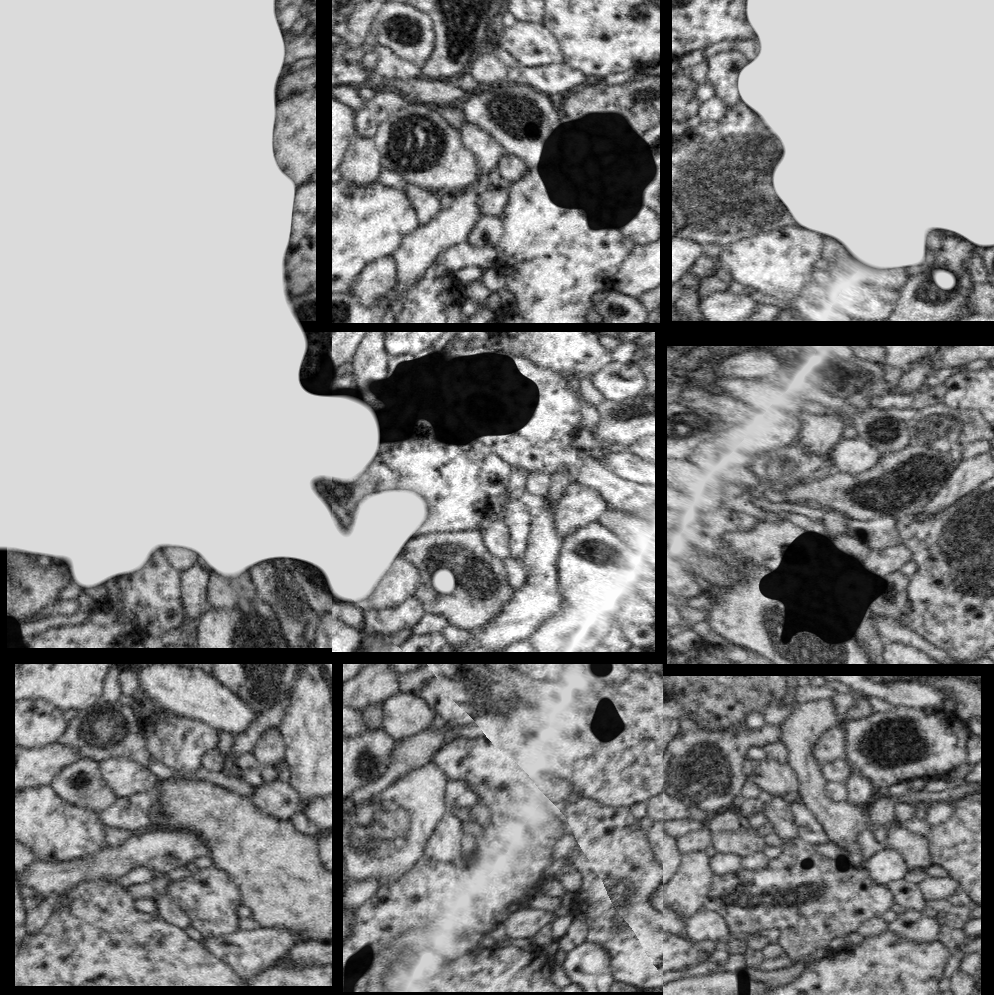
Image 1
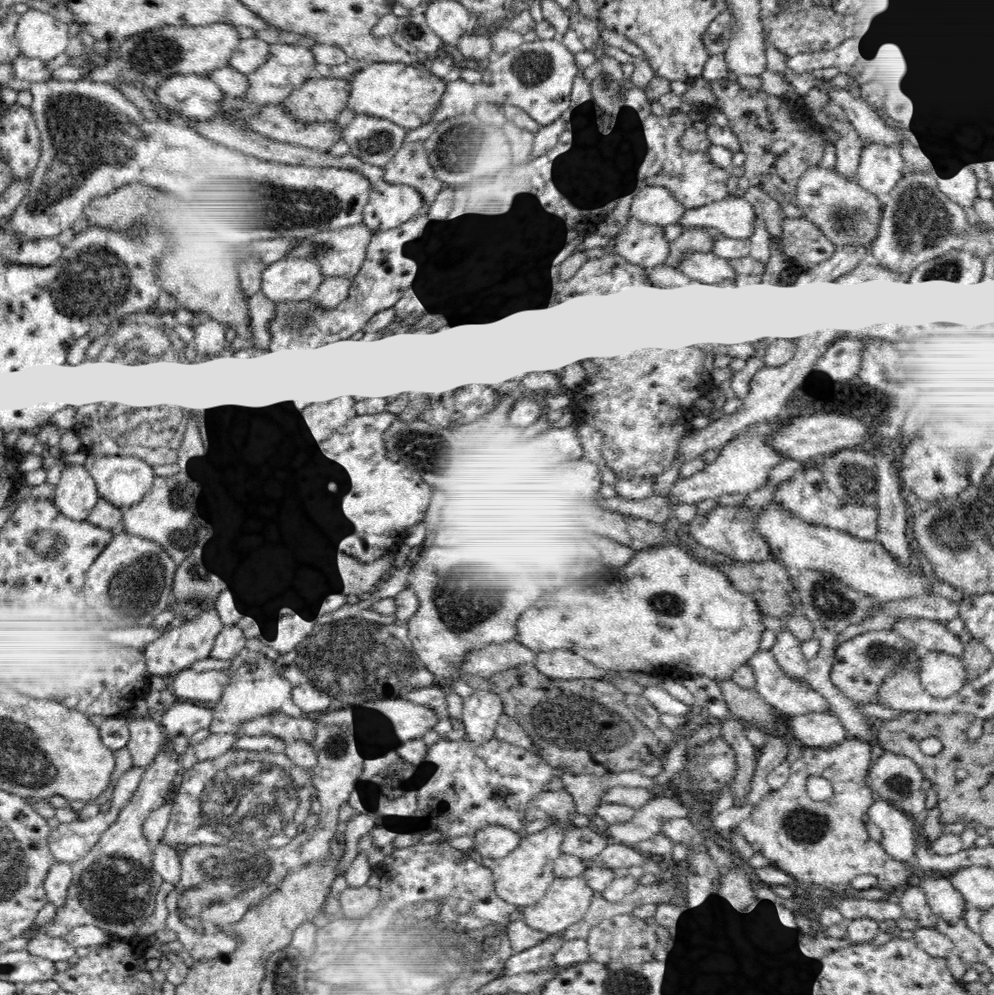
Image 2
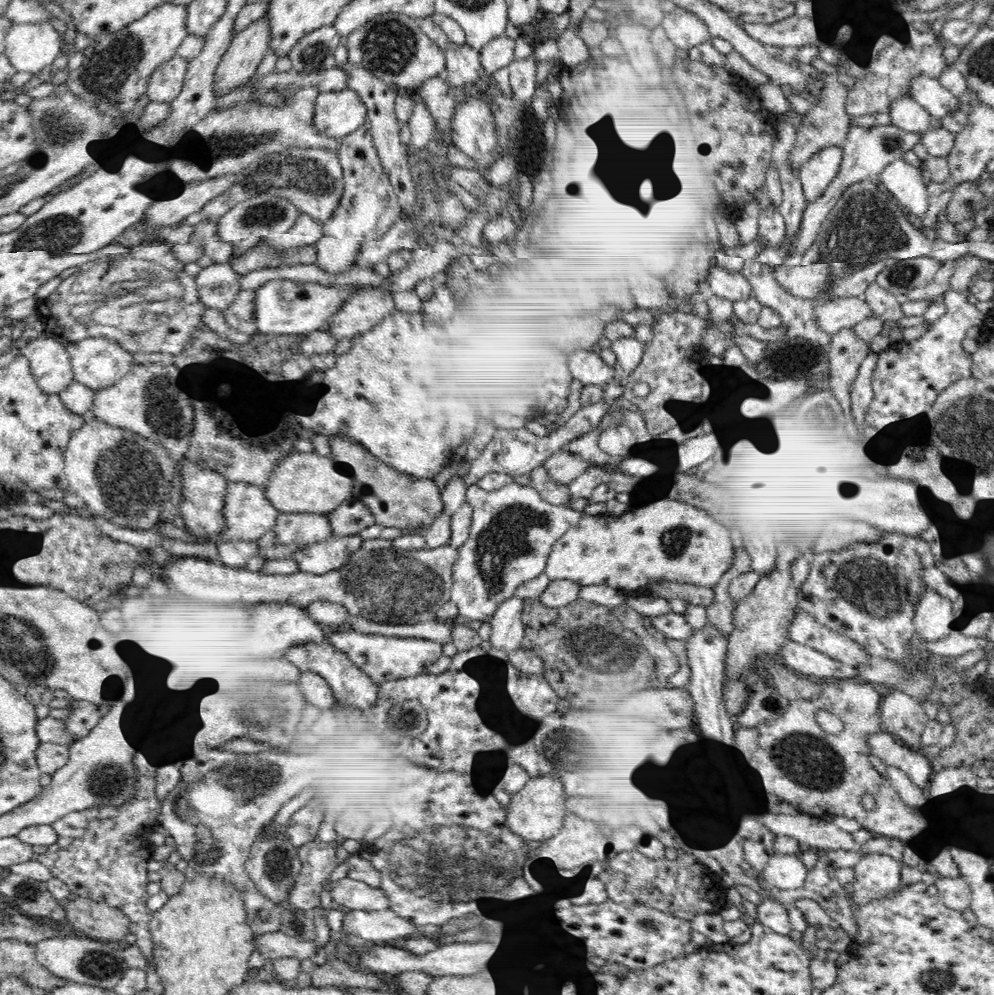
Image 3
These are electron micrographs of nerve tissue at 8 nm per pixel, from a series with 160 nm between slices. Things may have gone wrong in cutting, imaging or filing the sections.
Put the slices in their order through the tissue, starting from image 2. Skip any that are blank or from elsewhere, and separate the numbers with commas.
2, 3, 1

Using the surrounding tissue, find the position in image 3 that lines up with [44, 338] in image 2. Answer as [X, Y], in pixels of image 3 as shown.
[20, 274]

